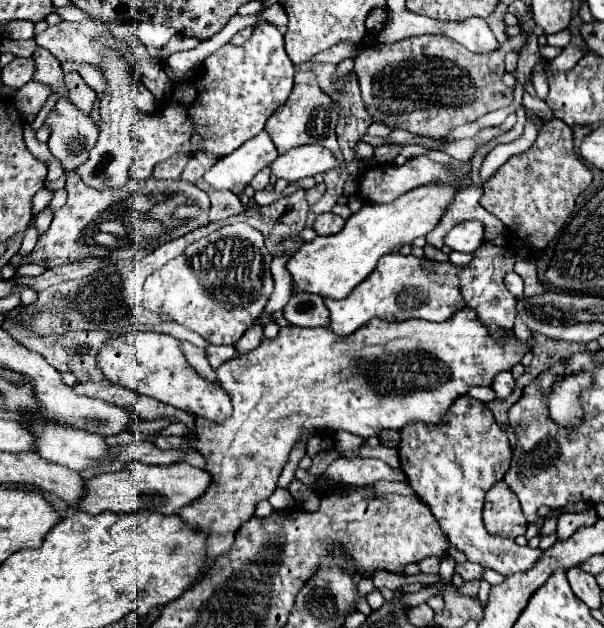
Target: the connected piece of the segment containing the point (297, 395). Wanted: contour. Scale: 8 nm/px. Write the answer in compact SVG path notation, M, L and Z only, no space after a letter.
M464 307L442 323L422 319L390 323L372 319L370 325L362 325L362 329L350 337L334 337L330 329L282 327L278 339L264 339L260 347L248 355L238 353L234 359L226 361L216 375L218 383L232 399L234 415L224 423L196 419L196 451L206 459L204 471L208 471L214 481L210 483L210 489L198 497L198 501L192 501L186 509L182 509L182 513L178 513L190 527L208 533L206 567L210 567L218 555L230 551L234 533L254 515L258 501L272 495L280 471L304 431L316 433L318 429L334 429L350 431L368 439L386 429L402 429L410 421L438 425L460 395L466 395L474 385L492 385L496 373L510 371L528 351L532 351L532 347L534 337L526 343L516 337L514 341L506 341L506 345L502 345L502 341L494 341L486 325L478 321L474 309Z

